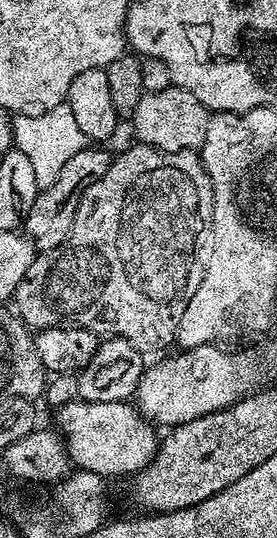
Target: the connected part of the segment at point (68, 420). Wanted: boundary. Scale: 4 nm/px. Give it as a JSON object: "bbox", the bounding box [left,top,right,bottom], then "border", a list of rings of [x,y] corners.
{"bbox":[56,400,159,476],"border":[[[71,400],[56,412],[60,434],[74,468],[94,471],[96,475],[132,476],[142,471],[157,454],[159,435],[132,402]]]}

